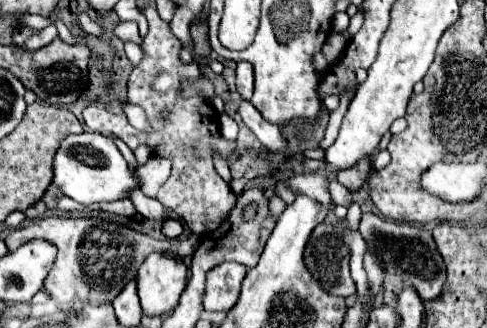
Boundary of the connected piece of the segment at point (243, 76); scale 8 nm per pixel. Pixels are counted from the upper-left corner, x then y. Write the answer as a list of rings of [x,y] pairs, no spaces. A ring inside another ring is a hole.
[[[239,61],[237,63],[237,91],[241,93],[243,99],[251,99],[253,83],[255,83],[253,65],[247,63],[247,61]]]

